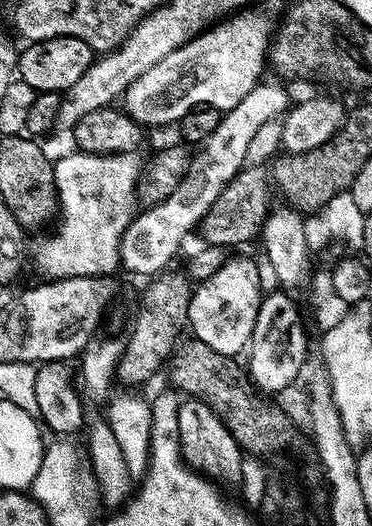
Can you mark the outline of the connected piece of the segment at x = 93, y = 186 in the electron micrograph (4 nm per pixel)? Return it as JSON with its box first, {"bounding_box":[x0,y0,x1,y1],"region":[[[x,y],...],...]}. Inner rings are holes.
{"bounding_box":[32,154,144,280],"region":[[[74,154],[78,155],[66,155],[54,163],[60,212],[58,232],[32,247],[32,263],[47,280],[113,276],[113,271],[120,267],[121,239],[139,206],[138,181],[144,163],[137,159],[137,154]]]}

